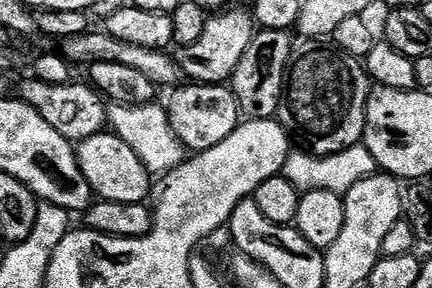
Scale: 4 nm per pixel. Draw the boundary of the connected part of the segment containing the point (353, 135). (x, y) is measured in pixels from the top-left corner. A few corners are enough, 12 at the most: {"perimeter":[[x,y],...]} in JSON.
{"perimeter":[[294,44],[276,120],[304,152],[362,144],[369,75]]}

